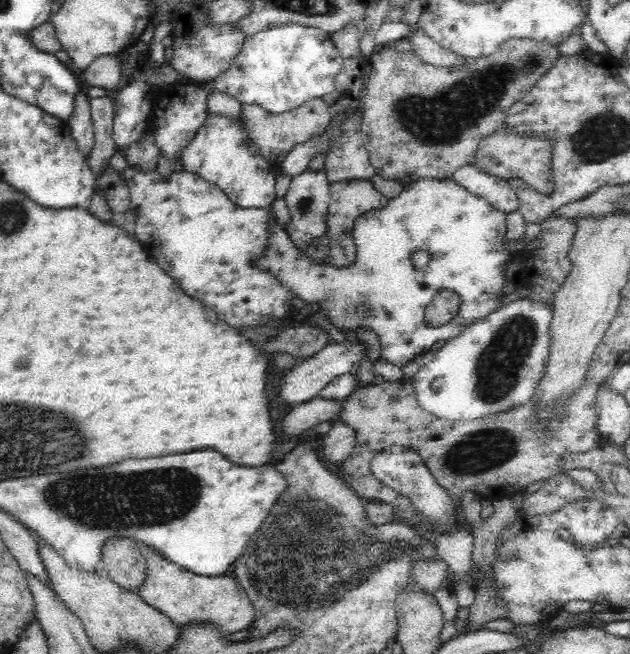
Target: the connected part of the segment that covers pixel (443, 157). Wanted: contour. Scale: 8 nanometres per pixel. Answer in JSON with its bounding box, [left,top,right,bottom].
[361,40,559,186]

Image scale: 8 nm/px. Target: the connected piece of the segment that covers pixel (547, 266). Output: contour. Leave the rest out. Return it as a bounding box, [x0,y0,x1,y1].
[523,215,577,304]

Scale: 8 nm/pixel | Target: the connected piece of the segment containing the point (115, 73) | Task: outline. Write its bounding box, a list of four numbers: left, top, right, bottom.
[84,56,122,91]

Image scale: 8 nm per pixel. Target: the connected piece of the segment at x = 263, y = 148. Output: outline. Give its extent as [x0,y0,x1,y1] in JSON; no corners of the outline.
[241,99,328,162]

